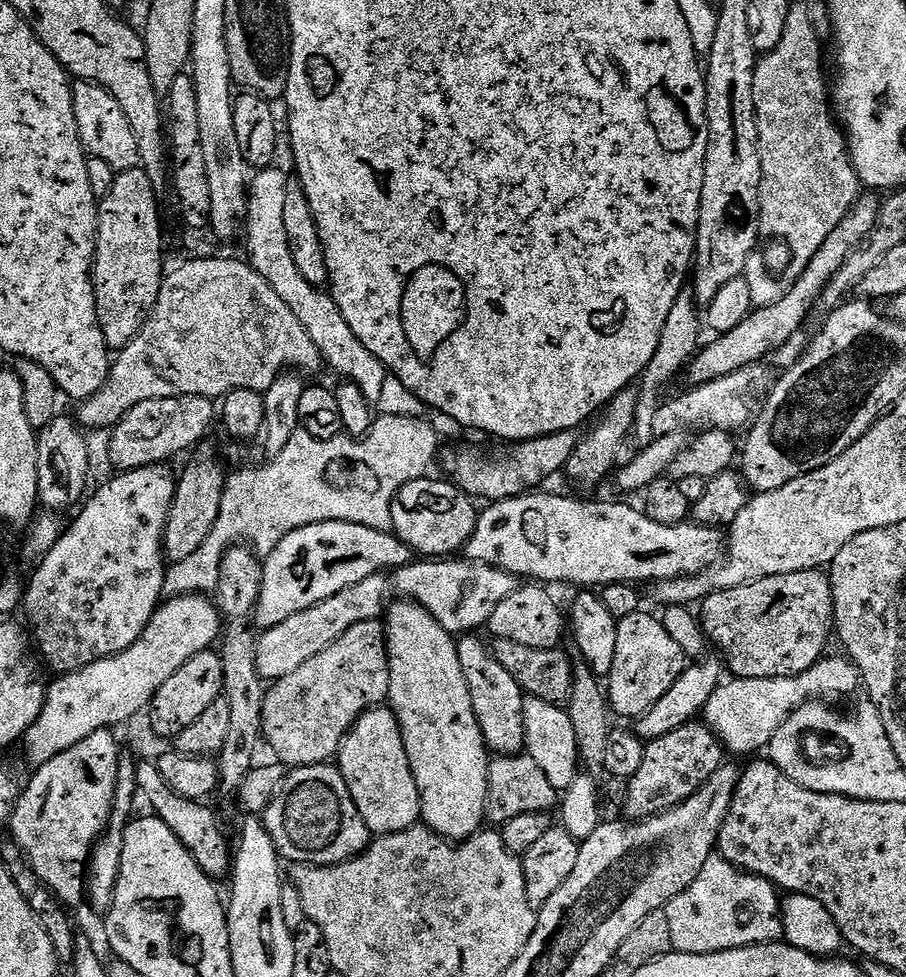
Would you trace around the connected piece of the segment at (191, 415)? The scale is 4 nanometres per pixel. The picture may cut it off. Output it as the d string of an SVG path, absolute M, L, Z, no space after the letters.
M175 396L138 402L111 429L113 466L120 472L129 472L171 461L171 456L178 455L183 448L195 449L212 428L212 404L207 396Z

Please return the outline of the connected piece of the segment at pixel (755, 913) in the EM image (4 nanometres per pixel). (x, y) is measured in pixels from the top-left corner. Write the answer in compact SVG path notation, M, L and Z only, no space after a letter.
M713 854L702 866L698 878L663 909L670 924L672 947L677 952L701 956L779 941L784 934L781 899L776 885L766 878L743 872L720 855Z

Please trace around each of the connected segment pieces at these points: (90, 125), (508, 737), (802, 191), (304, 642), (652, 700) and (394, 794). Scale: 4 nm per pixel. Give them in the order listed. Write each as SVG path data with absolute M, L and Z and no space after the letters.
M76 80L72 85L72 105L74 118L78 122L80 145L88 156L110 162L110 166L118 174L141 167L138 138L134 138L134 130L130 130L130 118L126 118L126 110L122 110L118 98L114 98L110 90L89 80Z
M464 634L459 637L456 649L458 662L462 662L462 674L470 690L470 702L478 726L484 735L485 745L496 756L514 756L525 751L524 746L524 702L525 692L518 682L497 662L493 649L479 640L479 635Z
M789 7L780 45L773 52L759 57L754 74L754 106L760 151L760 238L746 262L743 279L750 286L755 307L770 305L788 292L789 286L795 284L810 258L818 254L828 235L862 195L861 178L852 164L845 133L830 111L829 100L830 84L824 81L824 68L820 65L820 36L812 25L812 16L804 8Z
M377 574L370 578L362 578L354 586L334 594L334 598L326 598L298 614L294 618L286 618L286 622L278 622L278 626L263 629L256 642L256 669L266 682L275 682L286 678L286 674L294 674L302 662L310 662L314 654L322 654L350 626L358 626L358 622L380 620L389 607L392 596L392 584L387 575Z
M646 612L622 616L616 622L618 644L614 646L614 664L606 678L606 699L615 715L617 712L620 716L639 718L649 712L686 667L686 657L678 642L666 634L655 615L647 616Z
M373 706L356 719L356 725L340 743L338 767L354 798L356 815L366 822L369 833L389 836L417 827L421 819L420 795L410 770L400 723L391 707Z

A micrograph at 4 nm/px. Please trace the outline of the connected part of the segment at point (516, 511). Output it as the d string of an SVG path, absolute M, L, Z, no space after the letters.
M525 494L522 496L511 496L508 500L497 500L489 503L488 508L479 513L476 518L476 528L466 545L466 556L469 561L482 564L491 564L493 568L500 568L503 572L510 572L517 578L533 576L533 581L547 582L549 585L556 584L559 580L569 580L576 586L603 586L605 584L632 584L636 580L672 580L675 576L695 575L697 572L706 570L715 565L722 556L722 532L719 527L709 527L707 524L695 522L681 522L670 524L662 520L652 520L639 507L631 508L628 504L611 504L608 500L571 500L568 496L532 496L536 494Z

